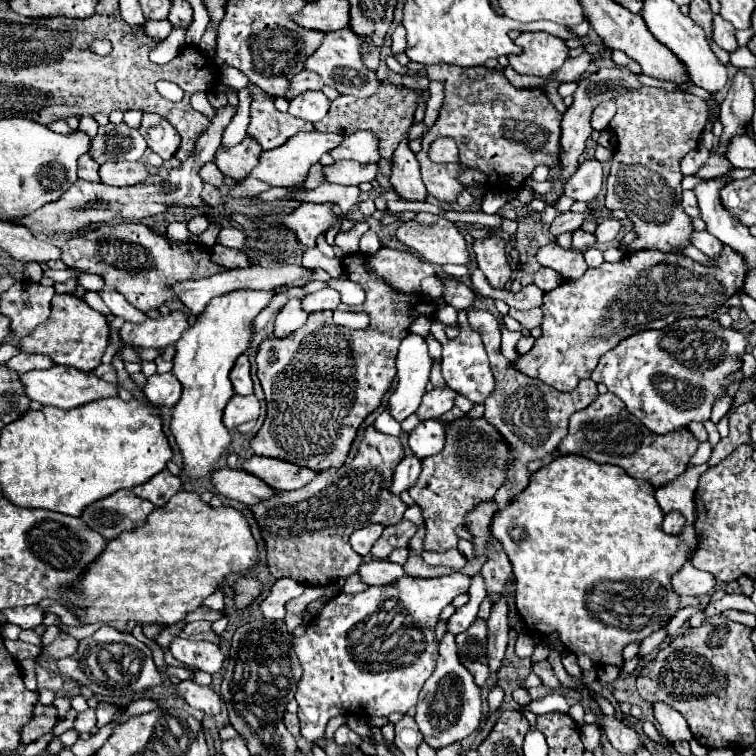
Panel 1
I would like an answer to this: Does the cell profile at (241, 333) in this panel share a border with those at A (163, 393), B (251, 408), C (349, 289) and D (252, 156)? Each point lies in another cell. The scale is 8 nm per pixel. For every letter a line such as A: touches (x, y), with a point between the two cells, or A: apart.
A: touches (180, 386)
B: touches (223, 410)
C: apart
D: apart

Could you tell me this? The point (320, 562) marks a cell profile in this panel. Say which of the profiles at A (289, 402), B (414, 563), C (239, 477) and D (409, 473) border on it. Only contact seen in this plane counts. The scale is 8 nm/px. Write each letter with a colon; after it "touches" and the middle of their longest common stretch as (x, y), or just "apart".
A: touches (331, 467)
B: apart
C: touches (265, 500)
D: touches (392, 481)

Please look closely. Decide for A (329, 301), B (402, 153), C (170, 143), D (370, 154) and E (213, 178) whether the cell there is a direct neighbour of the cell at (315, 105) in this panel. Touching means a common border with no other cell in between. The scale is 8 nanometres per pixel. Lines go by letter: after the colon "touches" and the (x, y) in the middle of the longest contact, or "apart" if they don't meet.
A: apart
B: apart
C: apart
D: apart
E: apart

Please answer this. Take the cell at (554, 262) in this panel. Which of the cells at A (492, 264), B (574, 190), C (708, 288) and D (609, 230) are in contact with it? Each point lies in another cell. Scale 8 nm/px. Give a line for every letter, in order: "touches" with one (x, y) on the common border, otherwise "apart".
A: apart
B: apart
C: touches (578, 277)
D: apart

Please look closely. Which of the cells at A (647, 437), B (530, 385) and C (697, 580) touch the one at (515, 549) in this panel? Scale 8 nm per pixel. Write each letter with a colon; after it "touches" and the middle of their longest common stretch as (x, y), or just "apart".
A: touches (609, 463)
B: touches (516, 495)
C: touches (671, 579)

